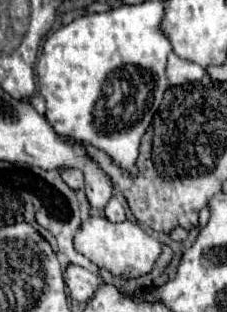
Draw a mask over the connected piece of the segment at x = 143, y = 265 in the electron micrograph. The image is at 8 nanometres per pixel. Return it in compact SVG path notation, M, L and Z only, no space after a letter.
M107 217L85 219L73 237L73 245L95 265L105 267L113 275L123 275L123 277L141 277L151 273L155 259L161 255L161 243L155 237L147 235L135 221L111 223Z

